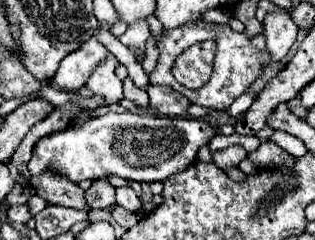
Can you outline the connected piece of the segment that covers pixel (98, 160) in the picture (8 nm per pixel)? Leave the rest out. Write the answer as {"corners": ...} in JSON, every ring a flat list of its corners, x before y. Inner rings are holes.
{"corners":[[108,112,104,116,92,118,92,122,86,122,80,130,62,130,56,134,50,134,48,138,42,138,38,146,34,146,32,160,28,162,30,174,40,174,46,168,56,170,58,174,68,176,72,182,80,180,94,180,100,176,120,176,136,182,162,182,168,176,186,170,192,162,198,158,198,148,206,146,218,132,216,126,196,120,196,118,158,118,158,116,138,116,132,112,114,114]]}

